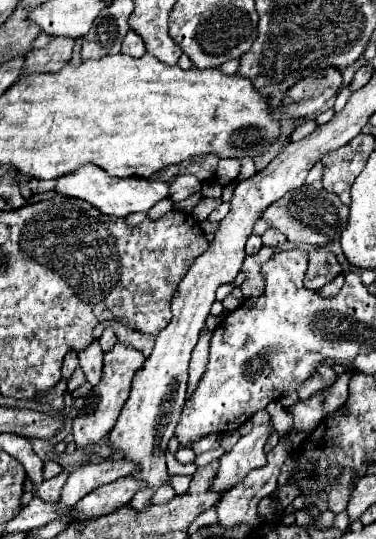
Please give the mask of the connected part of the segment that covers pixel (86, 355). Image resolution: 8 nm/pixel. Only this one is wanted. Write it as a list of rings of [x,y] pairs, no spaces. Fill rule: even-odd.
[[[92,342],[88,348],[84,348],[84,350],[78,352],[80,368],[84,370],[84,374],[86,374],[86,378],[88,378],[88,382],[92,386],[96,386],[98,380],[100,380],[100,374],[102,374],[102,356],[104,356],[104,352],[102,352],[102,348],[100,348],[98,342]]]

